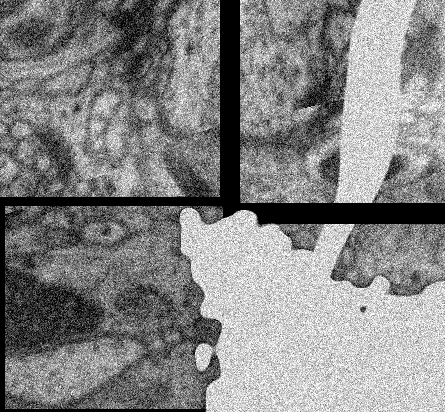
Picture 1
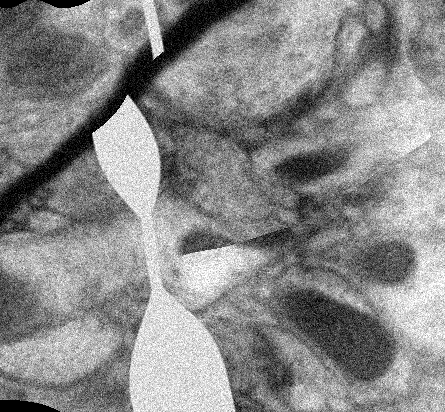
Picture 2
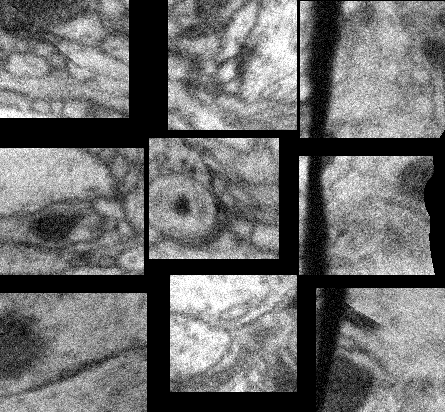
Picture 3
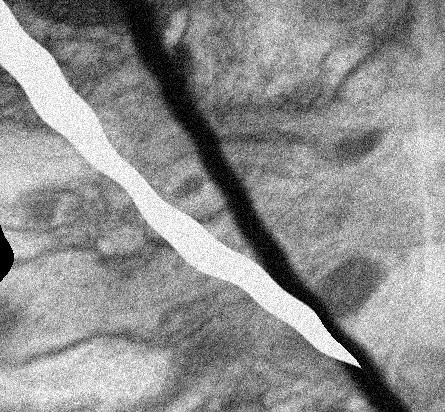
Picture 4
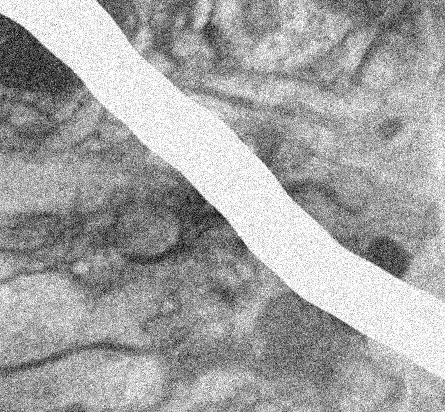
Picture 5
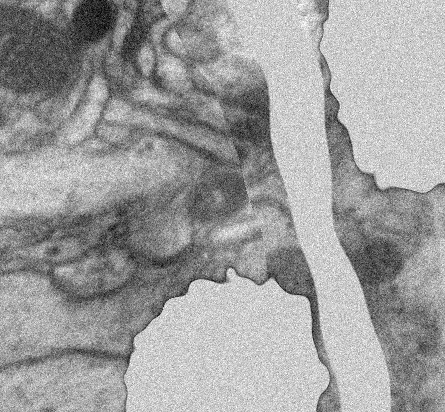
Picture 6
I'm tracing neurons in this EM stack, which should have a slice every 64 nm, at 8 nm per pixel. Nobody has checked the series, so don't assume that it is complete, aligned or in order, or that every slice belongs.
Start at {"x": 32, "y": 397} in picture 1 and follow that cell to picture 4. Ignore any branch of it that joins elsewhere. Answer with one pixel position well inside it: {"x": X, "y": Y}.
{"x": 104, "y": 375}

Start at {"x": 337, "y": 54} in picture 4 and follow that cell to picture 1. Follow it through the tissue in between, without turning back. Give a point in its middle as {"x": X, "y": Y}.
{"x": 342, "y": 27}

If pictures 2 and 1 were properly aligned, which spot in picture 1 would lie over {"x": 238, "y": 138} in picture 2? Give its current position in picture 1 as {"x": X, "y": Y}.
{"x": 292, "y": 142}

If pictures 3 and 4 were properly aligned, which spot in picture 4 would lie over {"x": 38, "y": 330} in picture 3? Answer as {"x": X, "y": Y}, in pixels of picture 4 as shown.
{"x": 34, "y": 305}

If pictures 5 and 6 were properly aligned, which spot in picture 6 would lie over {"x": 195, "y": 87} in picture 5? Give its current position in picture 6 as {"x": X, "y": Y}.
{"x": 158, "y": 132}

